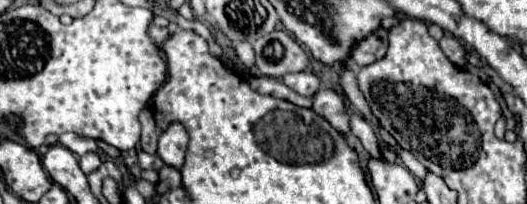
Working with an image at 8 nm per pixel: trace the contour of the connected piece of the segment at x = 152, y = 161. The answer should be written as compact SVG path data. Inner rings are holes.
M140 150L138 151L137 156L138 156L138 164L142 170L156 169L156 171L160 171L160 169L164 167L164 163L162 163L162 159L160 159L158 155L150 155Z

